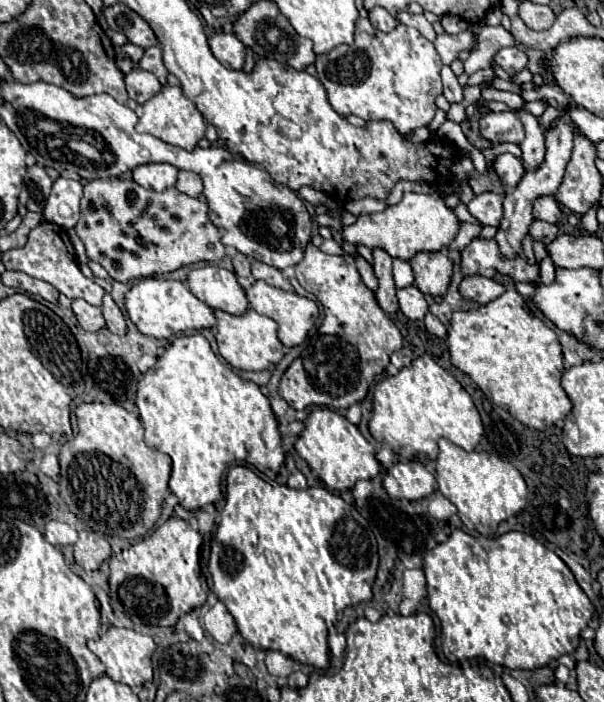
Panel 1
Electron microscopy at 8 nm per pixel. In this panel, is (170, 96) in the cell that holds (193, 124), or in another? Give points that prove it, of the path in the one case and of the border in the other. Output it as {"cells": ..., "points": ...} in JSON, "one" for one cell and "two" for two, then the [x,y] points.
{"cells":"one","points":[[184,130],[175,109]]}

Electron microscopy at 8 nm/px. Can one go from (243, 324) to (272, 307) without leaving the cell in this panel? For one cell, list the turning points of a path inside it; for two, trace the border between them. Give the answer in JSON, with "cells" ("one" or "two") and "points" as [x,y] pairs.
{"cells":"two","points":[[249,306],[257,311],[257,313],[266,315],[277,323],[278,336],[285,349]]}

